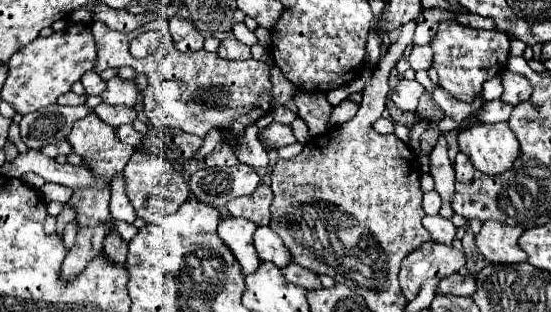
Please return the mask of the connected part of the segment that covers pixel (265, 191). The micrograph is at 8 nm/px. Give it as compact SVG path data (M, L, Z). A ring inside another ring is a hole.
M259 184L259 188L253 194L229 200L227 210L231 216L247 218L257 226L267 226L271 220L271 212L269 212L271 200L273 200L271 188L267 184Z

